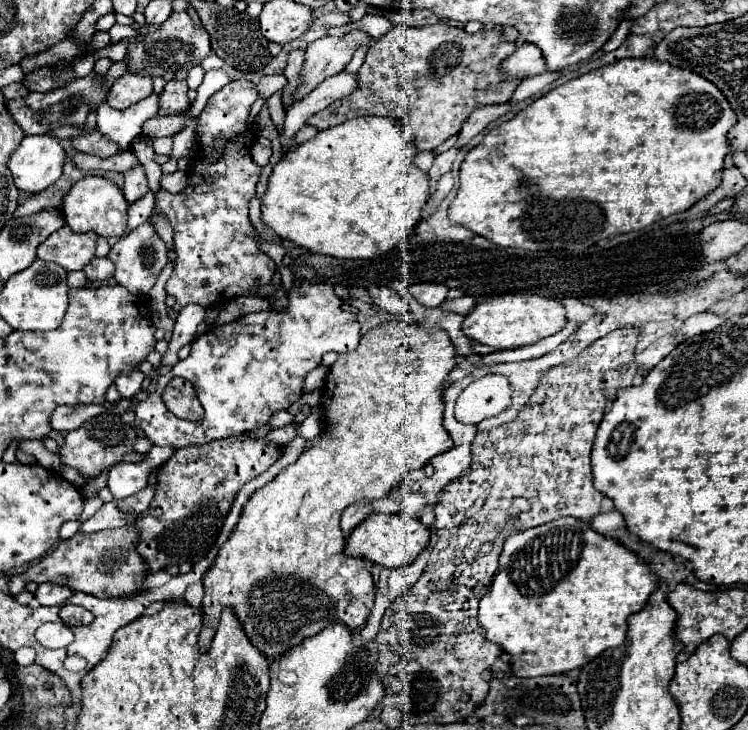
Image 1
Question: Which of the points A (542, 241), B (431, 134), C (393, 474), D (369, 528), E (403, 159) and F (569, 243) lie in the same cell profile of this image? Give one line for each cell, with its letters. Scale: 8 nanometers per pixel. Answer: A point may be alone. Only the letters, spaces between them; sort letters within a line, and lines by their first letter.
A F
B
C
D
E

